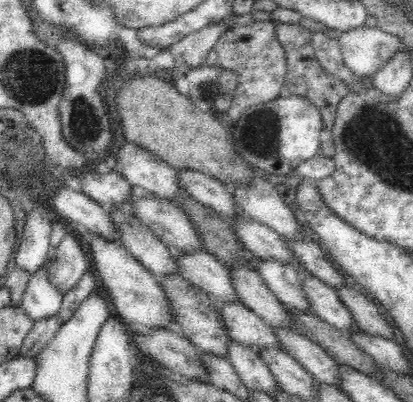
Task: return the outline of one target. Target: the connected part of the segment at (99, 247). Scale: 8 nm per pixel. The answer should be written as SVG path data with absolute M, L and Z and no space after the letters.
M85 233L89 241L89 251L93 255L93 267L97 280L105 285L108 299L113 303L113 309L119 319L127 326L140 323L153 330L169 328L174 321L174 311L169 305L165 290L160 283L137 258L127 253L127 247L119 242L111 242L99 236Z

